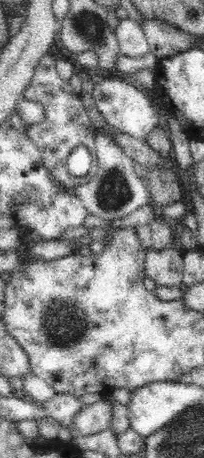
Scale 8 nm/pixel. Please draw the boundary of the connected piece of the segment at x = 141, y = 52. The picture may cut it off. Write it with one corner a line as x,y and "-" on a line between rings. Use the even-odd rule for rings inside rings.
133,19
120,20
114,29
119,45
119,52
122,55
132,58
142,58
151,53
142,25

